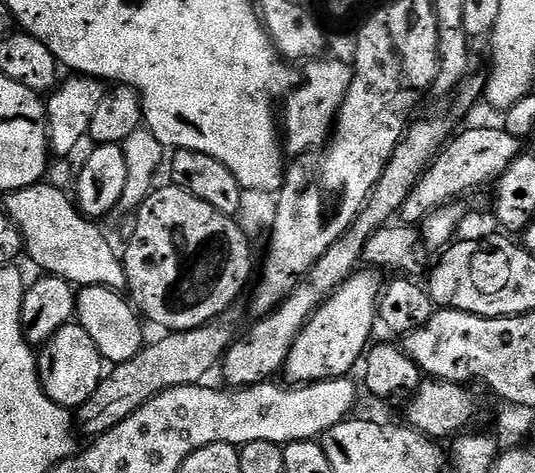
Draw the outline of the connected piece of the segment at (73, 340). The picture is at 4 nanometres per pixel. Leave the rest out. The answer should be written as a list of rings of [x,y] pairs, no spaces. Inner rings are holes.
[[[79,322],[64,324],[42,345],[38,352],[38,367],[44,393],[58,402],[58,406],[69,410],[81,408],[86,398],[98,390],[100,381],[106,375],[104,357],[100,355],[98,346],[94,346],[94,338],[86,334]]]

